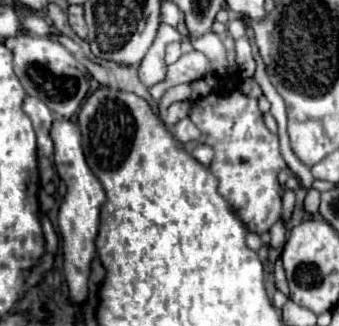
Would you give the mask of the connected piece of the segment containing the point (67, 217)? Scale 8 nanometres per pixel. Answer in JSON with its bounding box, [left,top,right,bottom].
[51,119,105,303]

